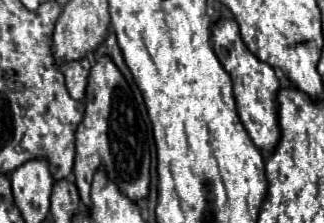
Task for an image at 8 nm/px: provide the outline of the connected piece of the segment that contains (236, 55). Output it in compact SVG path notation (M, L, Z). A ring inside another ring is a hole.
M221 19L211 27L211 41L213 49L225 67L225 71L231 75L233 81L233 95L237 103L237 113L241 117L241 123L245 125L247 133L251 135L253 143L267 153L273 153L277 147L277 141L281 139L281 127L277 125L277 85L279 77L273 67L267 63L261 63L241 41L239 27L233 19Z

